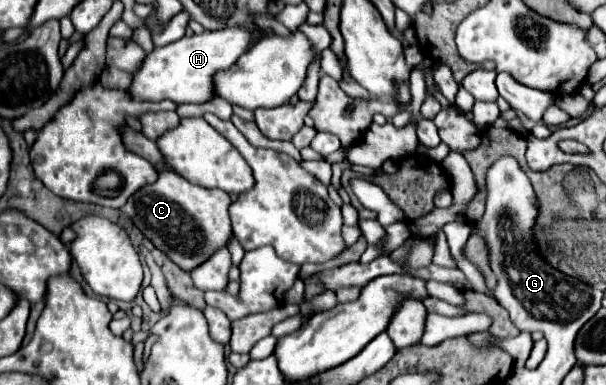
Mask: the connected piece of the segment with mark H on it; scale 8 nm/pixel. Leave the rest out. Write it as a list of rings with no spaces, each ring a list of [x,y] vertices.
[[[243,26],[223,28],[215,32],[195,34],[191,38],[181,38],[169,46],[155,48],[143,62],[143,68],[135,74],[129,92],[141,100],[173,100],[177,104],[203,104],[215,98],[213,76],[221,70],[231,68],[253,44],[257,34]]]

